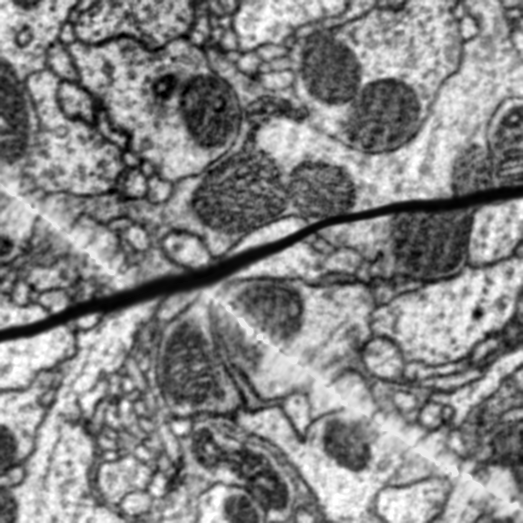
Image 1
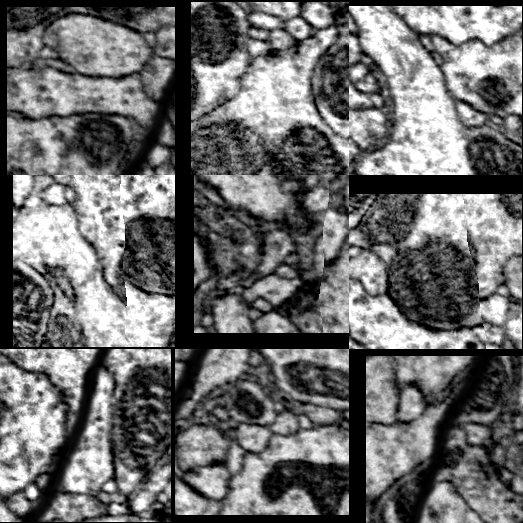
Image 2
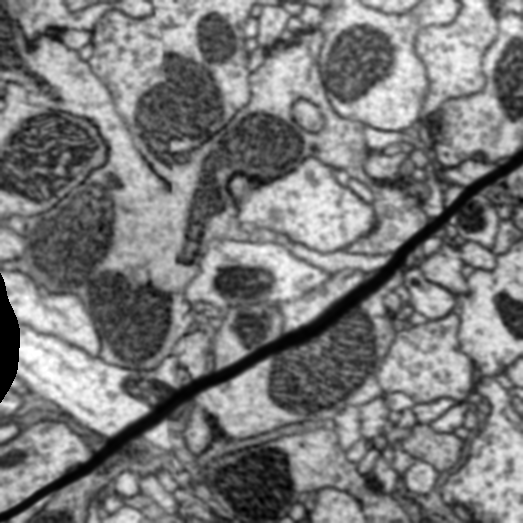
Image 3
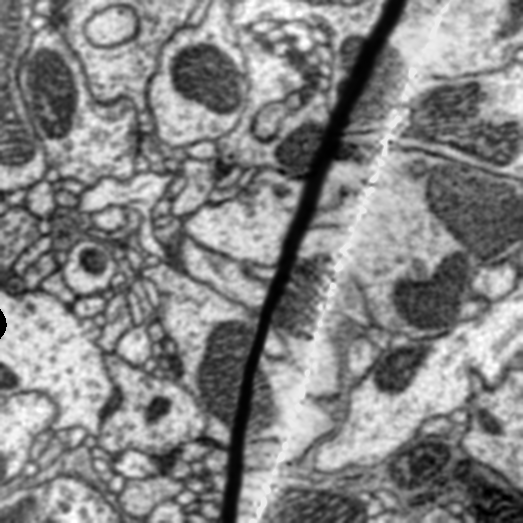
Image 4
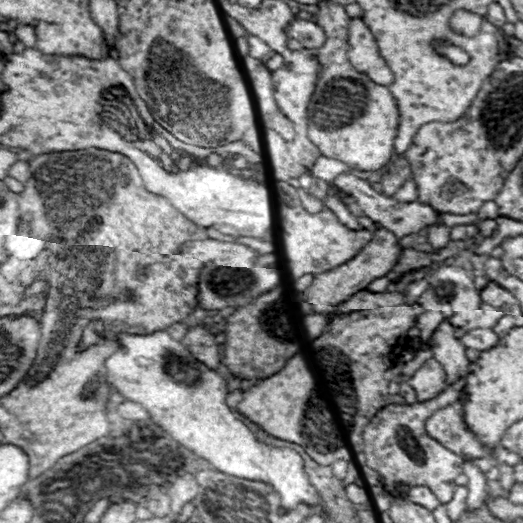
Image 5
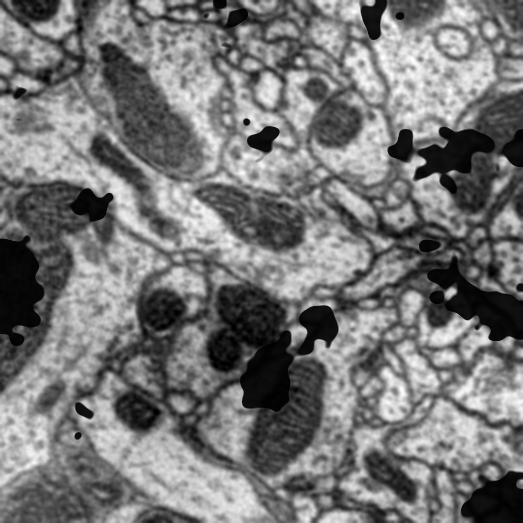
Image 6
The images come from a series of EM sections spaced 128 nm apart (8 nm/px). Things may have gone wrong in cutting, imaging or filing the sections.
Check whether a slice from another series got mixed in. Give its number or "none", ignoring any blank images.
none

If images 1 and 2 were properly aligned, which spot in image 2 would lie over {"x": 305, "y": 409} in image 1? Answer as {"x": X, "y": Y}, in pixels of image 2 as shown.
{"x": 398, "y": 422}

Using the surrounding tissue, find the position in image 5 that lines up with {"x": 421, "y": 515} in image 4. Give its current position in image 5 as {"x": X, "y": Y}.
{"x": 146, "y": 501}

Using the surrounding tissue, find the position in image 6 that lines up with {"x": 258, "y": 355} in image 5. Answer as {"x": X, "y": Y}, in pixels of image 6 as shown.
{"x": 195, "y": 386}

